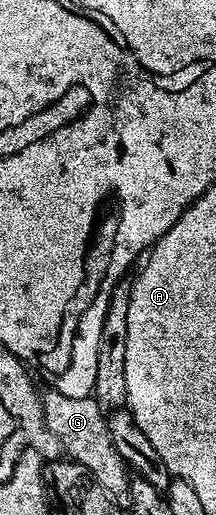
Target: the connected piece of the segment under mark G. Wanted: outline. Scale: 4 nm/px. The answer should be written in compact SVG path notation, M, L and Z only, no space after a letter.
M47 388L42 393L42 406L47 427L62 444L62 452L69 460L78 461L96 479L104 492L115 499L122 499L130 492L131 470L120 455L116 443L112 443L112 431L108 431L107 414L93 396L72 399L60 395L60 391Z

